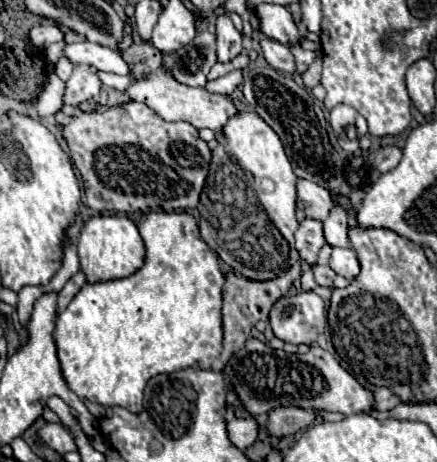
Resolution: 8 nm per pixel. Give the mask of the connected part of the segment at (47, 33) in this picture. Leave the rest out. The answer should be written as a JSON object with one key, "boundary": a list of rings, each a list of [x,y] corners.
{"boundary":[[[44,21],[42,25],[38,25],[30,31],[30,41],[36,47],[46,47],[46,45],[52,45],[60,39],[64,39],[64,33],[62,33],[60,25],[54,21]]]}

